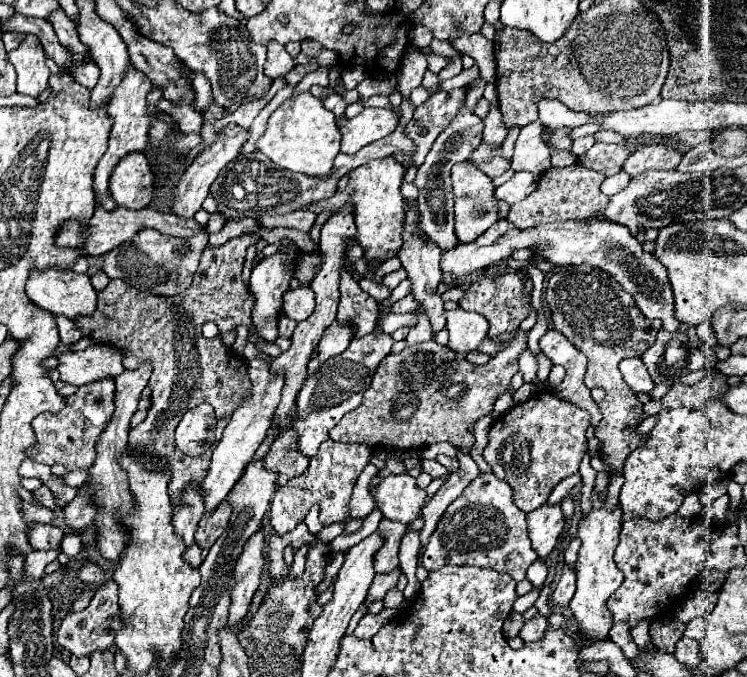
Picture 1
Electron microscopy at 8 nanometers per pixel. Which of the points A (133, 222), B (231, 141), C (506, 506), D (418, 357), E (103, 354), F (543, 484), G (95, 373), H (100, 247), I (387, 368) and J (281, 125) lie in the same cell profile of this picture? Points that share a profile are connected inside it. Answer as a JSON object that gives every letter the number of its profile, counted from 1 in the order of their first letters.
{"A":1,"B":2,"C":3,"D":4,"E":5,"F":6,"G":5,"H":1,"I":4,"J":7}

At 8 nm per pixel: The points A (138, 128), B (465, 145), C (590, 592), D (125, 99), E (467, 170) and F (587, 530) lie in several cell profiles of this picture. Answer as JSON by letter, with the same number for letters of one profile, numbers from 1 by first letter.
{"A":1,"B":2,"C":3,"D":1,"E":4,"F":3}

